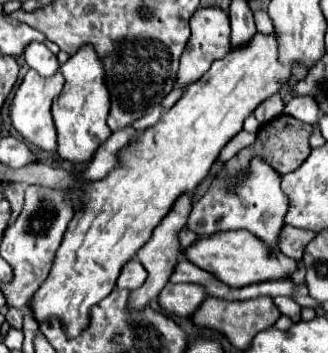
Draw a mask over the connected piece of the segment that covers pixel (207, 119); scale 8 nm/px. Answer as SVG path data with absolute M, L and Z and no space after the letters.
M256 31L250 43L244 43L240 49L228 51L226 57L212 63L206 75L188 85L178 103L170 107L154 127L142 131L142 135L120 153L122 167L118 167L118 171L112 171L108 173L108 177L84 187L82 201L86 203L86 207L76 211L64 235L64 241L56 253L48 279L34 293L36 319L46 321L48 317L58 317L62 319L62 327L70 337L82 333L90 317L90 307L100 303L106 295L110 295L124 263L130 261L136 255L136 251L148 243L154 227L168 215L174 201L184 193L192 193L200 185L200 181L208 175L222 147L236 133L242 131L244 119L254 113L254 107L258 107L258 103L266 101L270 95L278 93L286 85L286 81L292 75L292 69L294 63L282 65L278 61L276 33L264 35Z

